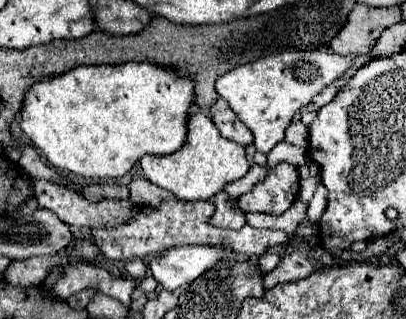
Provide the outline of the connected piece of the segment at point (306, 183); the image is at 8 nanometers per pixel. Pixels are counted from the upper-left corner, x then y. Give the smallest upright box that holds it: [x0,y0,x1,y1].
[300,163,320,205]

